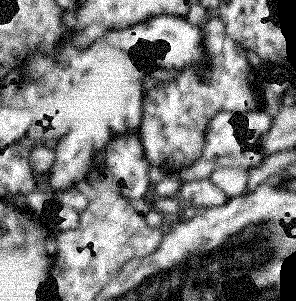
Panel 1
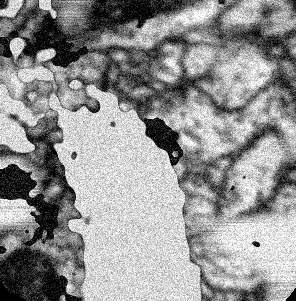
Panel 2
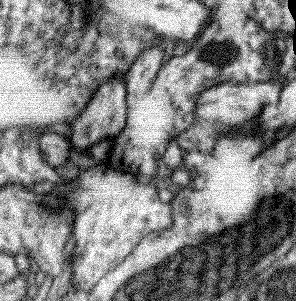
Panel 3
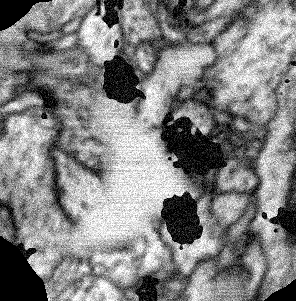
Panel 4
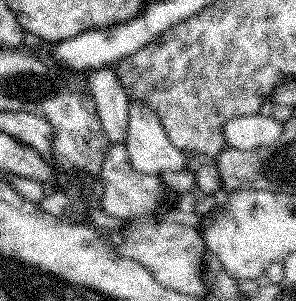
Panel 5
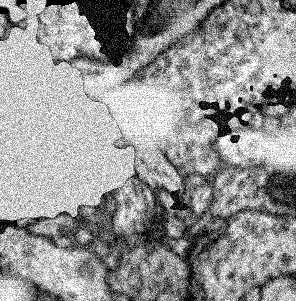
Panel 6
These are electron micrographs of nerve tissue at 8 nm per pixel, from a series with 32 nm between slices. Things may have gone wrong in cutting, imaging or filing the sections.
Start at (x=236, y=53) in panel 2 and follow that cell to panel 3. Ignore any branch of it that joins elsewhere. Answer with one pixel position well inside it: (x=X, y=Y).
(x=226, y=105)

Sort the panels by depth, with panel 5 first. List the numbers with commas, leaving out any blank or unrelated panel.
5, 6, 3, 1, 4, 2

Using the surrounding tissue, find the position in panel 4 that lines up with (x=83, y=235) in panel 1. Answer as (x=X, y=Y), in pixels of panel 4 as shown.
(x=225, y=60)

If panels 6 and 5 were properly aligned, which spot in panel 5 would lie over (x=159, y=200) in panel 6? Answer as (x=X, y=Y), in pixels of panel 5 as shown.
(x=165, y=185)

